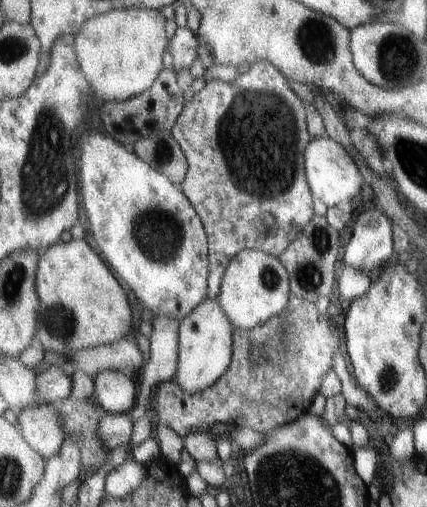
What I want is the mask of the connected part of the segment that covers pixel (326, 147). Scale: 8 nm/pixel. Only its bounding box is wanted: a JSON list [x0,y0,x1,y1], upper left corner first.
[306,136,365,208]

